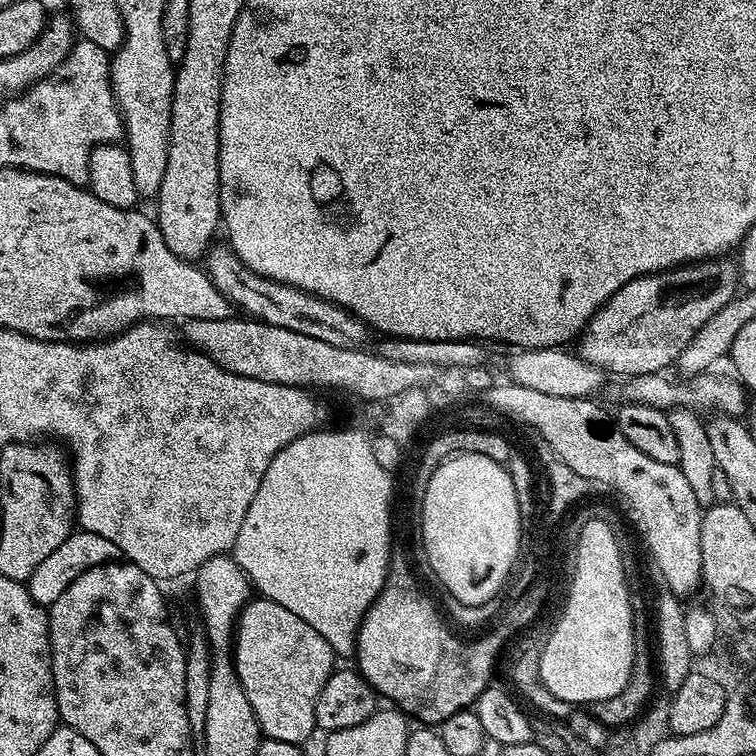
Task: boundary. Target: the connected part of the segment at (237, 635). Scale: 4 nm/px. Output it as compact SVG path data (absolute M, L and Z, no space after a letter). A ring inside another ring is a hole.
M263 598L249 599L244 609L236 617L234 629L234 647L232 663L236 665L236 673L242 682L242 690L246 690L246 698L256 715L261 733L270 738L279 738L282 742L294 742L307 745L312 732L317 731L314 706L318 702L318 694L322 686L326 686L334 671L334 653L331 646L314 630L314 626L302 622L298 614L286 610L286 606L278 606L278 602Z

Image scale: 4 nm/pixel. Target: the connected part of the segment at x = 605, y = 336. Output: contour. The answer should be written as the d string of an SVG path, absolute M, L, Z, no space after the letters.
M713 258L711 260L701 260L683 265L678 268L670 268L667 272L652 272L648 276L639 276L630 282L626 282L626 286L619 288L609 300L603 304L600 309L590 318L590 322L585 326L583 332L578 337L578 354L586 362L590 362L595 368L603 370L605 373L620 376L619 378L627 378L629 376L641 376L642 374L654 374L655 372L663 373L664 368L668 368L677 363L679 355L685 350L687 344L695 338L702 326L709 322L710 318L718 312L722 307L726 306L738 292L738 268L735 263L732 264L728 258Z

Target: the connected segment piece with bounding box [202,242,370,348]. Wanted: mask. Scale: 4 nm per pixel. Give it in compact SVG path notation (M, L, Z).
M213 243L203 257L202 264L214 286L218 286L220 293L245 317L261 320L270 326L282 326L286 330L294 330L298 334L306 334L322 342L330 342L330 346L355 348L367 345L370 331L367 321L334 302L324 300L321 296L259 276L242 262L242 258L227 243Z

